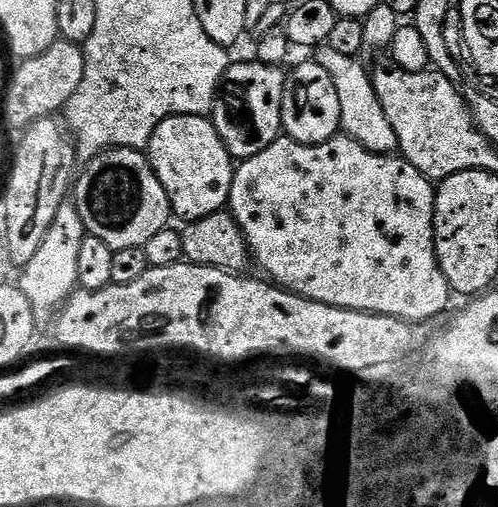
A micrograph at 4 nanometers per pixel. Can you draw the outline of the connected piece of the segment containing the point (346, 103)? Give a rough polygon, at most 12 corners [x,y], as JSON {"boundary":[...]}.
{"boundary":[[323,45],[316,62],[340,97],[341,130],[364,149],[398,151],[361,58]]}

